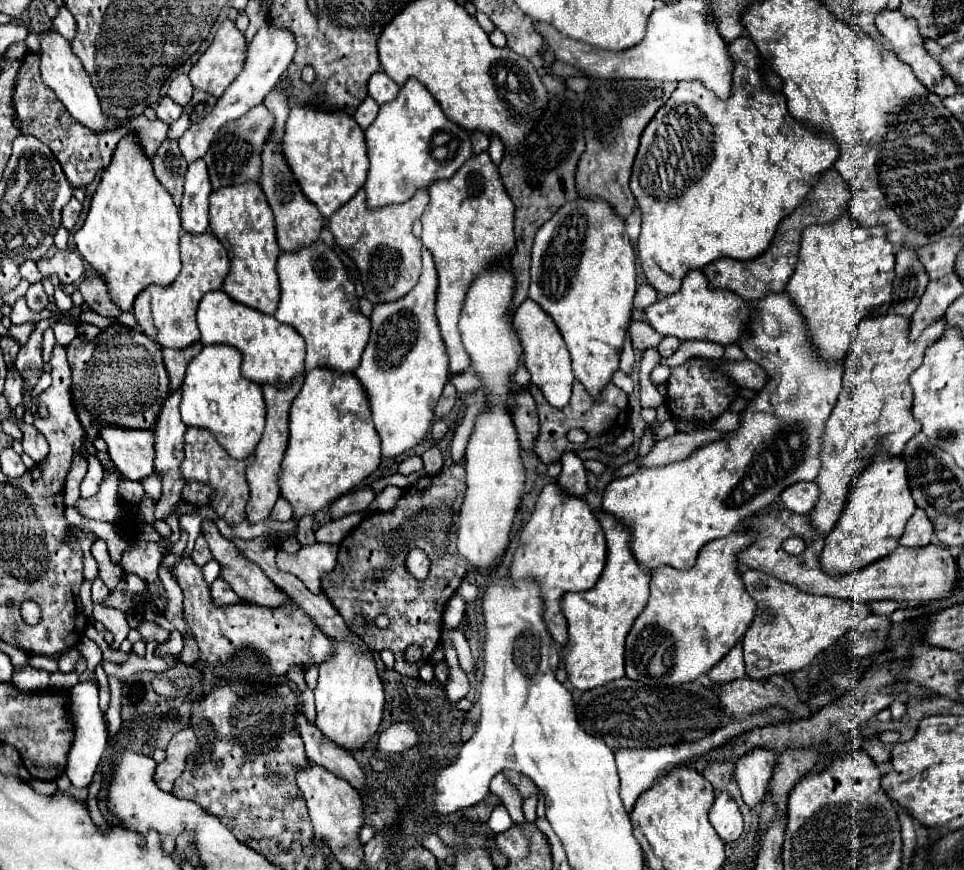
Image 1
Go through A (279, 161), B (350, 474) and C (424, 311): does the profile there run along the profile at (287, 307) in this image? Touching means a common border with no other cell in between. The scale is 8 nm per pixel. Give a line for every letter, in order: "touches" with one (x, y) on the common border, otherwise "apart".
A: touches (300, 248)
B: touches (330, 368)
C: touches (366, 344)

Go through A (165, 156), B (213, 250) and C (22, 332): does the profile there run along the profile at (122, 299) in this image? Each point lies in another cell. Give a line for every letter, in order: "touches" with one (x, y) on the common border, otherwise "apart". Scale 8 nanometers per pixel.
A: touches (163, 184)
B: touches (161, 284)
C: apart

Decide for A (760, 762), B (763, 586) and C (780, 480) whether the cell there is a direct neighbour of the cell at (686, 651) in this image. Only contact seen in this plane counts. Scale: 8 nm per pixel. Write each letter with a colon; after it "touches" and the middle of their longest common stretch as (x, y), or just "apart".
A: apart
B: touches (750, 623)
C: touches (697, 554)

